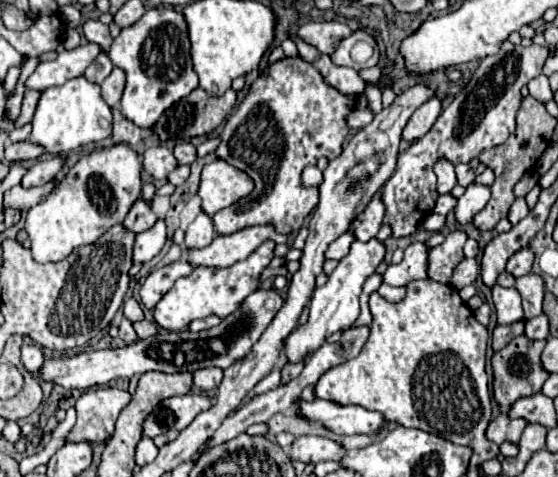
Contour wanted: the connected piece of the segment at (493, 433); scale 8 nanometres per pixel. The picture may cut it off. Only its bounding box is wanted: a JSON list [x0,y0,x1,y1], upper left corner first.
[486,411,528,443]

